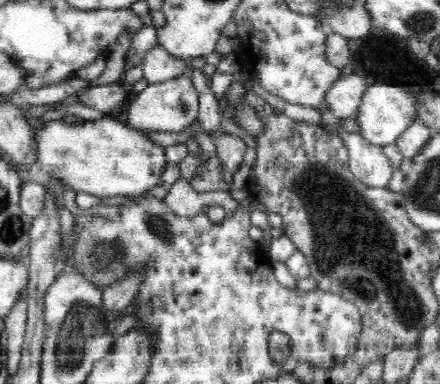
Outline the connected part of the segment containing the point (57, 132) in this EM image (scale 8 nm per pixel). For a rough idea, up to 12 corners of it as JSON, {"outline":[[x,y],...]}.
{"outline":[[121,118],[51,120],[36,162],[79,193],[158,186],[164,148]]}

